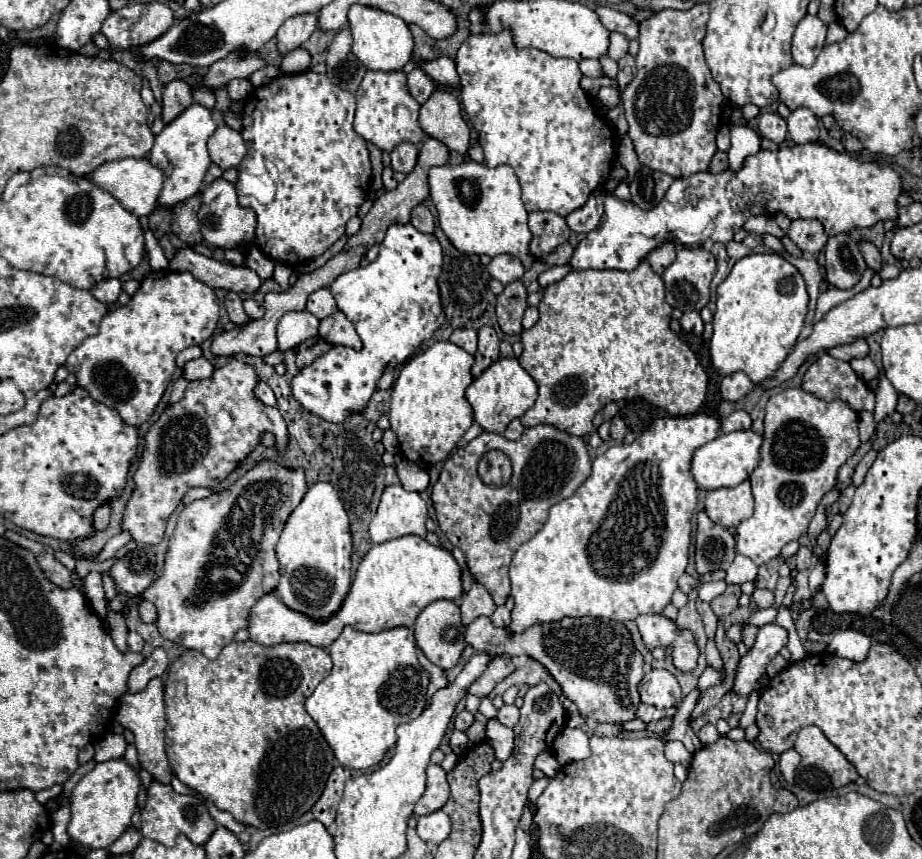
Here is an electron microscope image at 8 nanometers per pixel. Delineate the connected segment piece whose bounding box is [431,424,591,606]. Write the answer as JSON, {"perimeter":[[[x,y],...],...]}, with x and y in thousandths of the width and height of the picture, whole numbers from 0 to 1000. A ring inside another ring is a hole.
{"perimeter":[[[578,496],[569,498],[567,508],[559,515],[537,503],[522,503],[504,522],[496,522],[480,540],[478,554],[470,566],[470,589],[478,619],[491,636],[498,636],[504,645],[507,659],[513,673],[528,685],[535,701],[546,705],[552,696],[552,654],[559,640],[576,629],[593,605],[593,594],[611,582],[608,568],[613,561],[613,547],[617,545],[617,577],[639,556],[641,533],[632,510],[617,508],[602,496]],[[528,524],[546,524],[554,540],[556,554],[552,566],[533,568],[522,561],[517,552],[517,536]],[[559,570],[563,582],[556,582]]]}

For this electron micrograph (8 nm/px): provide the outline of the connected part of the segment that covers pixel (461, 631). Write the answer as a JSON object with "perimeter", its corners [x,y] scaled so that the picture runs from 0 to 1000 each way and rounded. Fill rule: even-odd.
{"perimeter":[[[472,698],[463,708],[459,708],[448,726],[448,736],[452,743],[452,752],[476,778],[487,780],[498,771],[504,754],[504,729],[498,719],[498,705],[491,698]]]}

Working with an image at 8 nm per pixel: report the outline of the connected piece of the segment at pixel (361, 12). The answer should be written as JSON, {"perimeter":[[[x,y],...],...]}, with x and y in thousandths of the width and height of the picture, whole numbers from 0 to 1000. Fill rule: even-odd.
{"perimeter":[[[383,5],[379,12],[379,33],[383,40],[383,63],[398,77],[398,81],[428,84],[435,81],[448,65],[450,49],[444,37],[444,30],[422,14]]]}

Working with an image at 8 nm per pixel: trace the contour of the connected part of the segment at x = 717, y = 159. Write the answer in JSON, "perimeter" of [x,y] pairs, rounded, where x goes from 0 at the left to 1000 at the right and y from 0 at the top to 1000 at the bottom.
{"perimeter":[[[778,177],[775,182],[773,182],[773,186],[771,186],[771,191],[769,191],[769,200],[773,200],[773,203],[778,203],[778,200],[782,200],[782,198],[786,198],[791,193],[791,189],[789,189],[789,177]]]}

